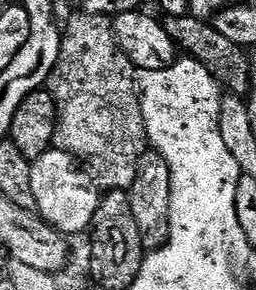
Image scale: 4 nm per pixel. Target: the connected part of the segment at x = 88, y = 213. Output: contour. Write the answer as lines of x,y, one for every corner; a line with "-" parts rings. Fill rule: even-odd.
56,148
47,150
32,159
31,188
37,201
36,213
66,236
81,234
84,230
86,233
93,225
93,217
103,197
102,191
97,191
92,176
73,155

